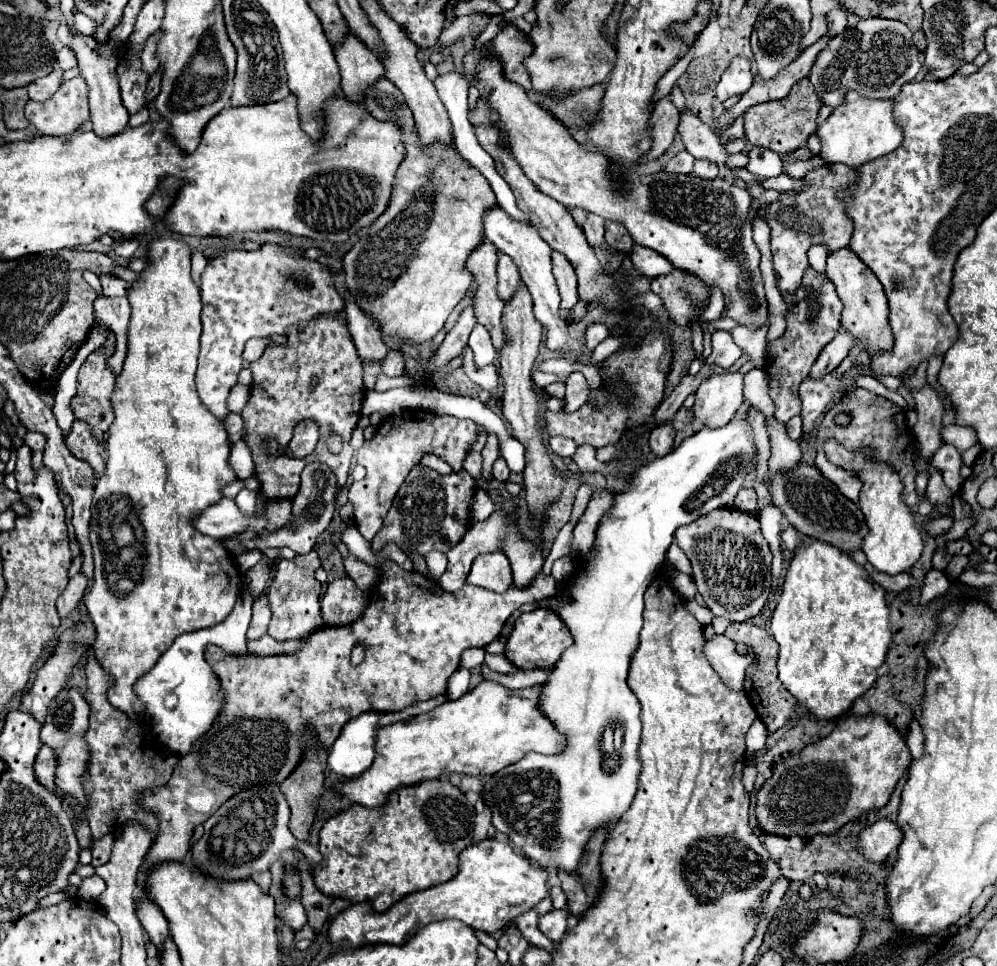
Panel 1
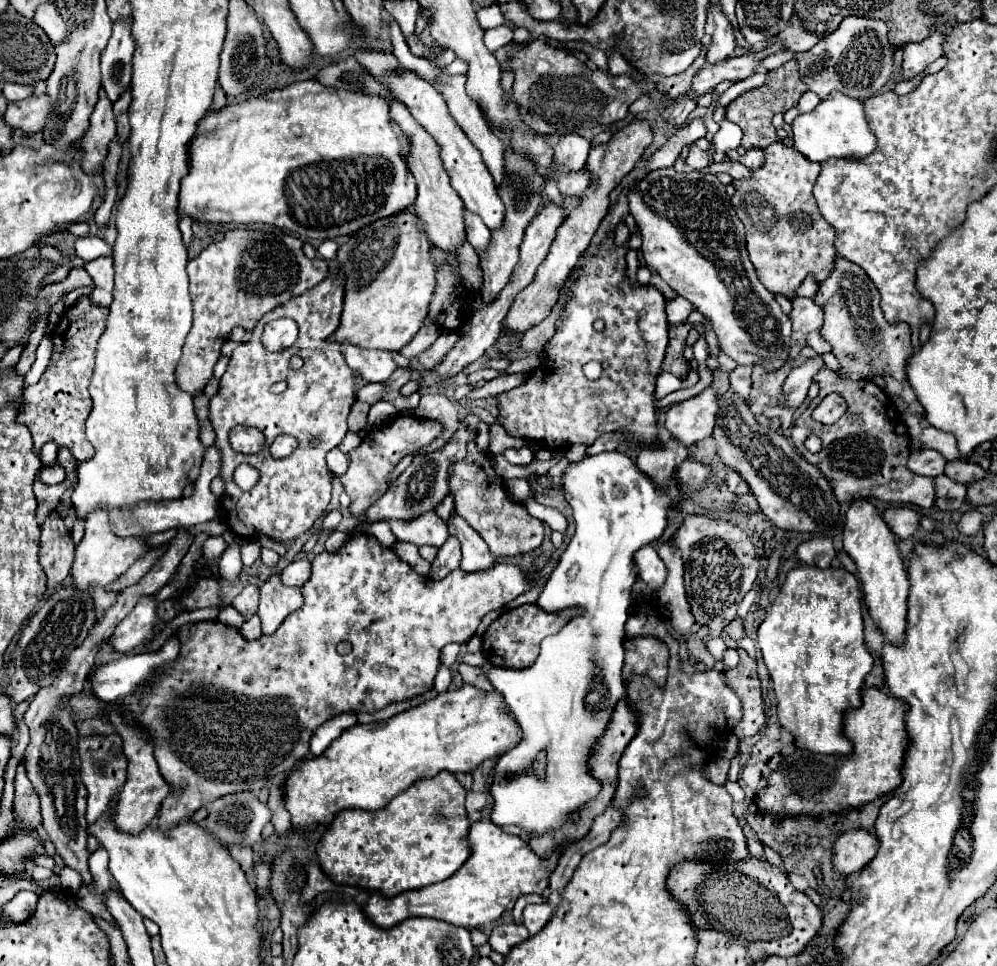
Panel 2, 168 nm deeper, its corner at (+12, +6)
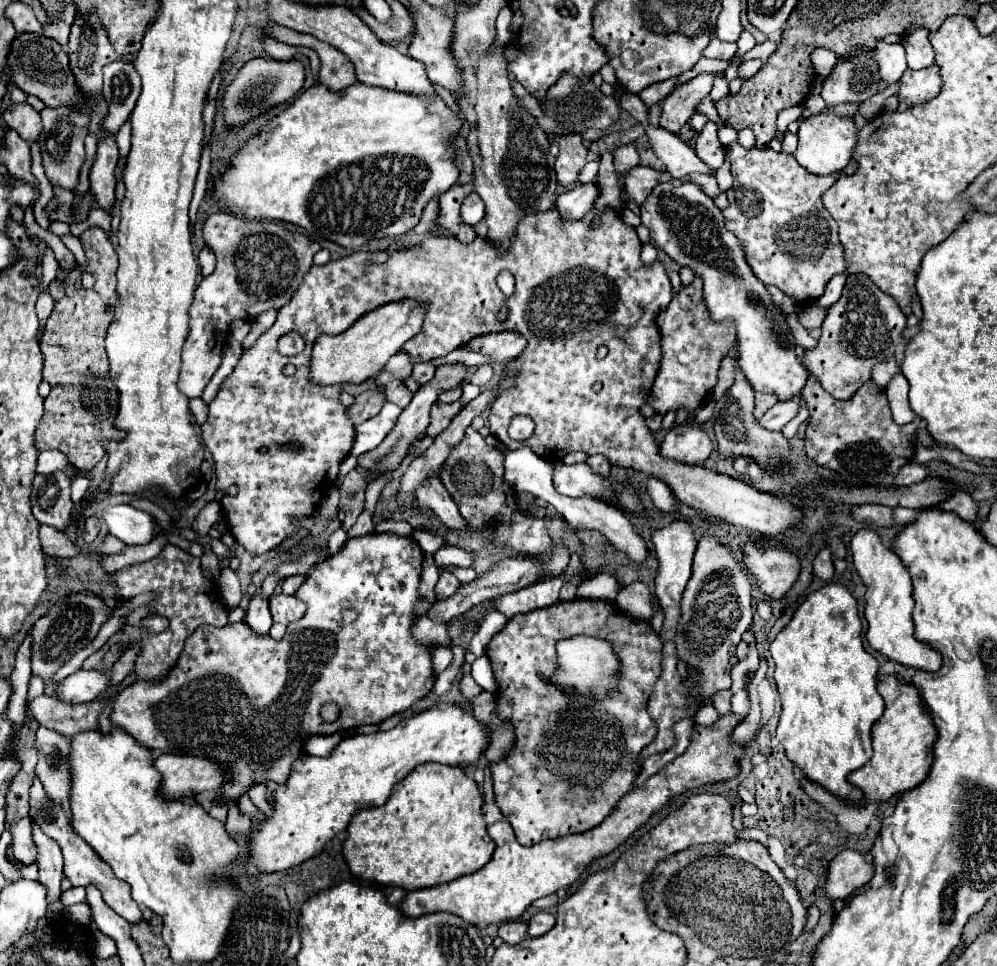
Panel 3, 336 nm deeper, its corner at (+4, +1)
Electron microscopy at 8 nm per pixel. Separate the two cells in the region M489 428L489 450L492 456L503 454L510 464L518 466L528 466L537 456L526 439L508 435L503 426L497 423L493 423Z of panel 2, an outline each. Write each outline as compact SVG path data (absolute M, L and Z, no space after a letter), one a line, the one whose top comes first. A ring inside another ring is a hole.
M493 423L491 426L489 426L489 428L489 450L492 456L503 454L504 451L512 448L522 448L523 446L527 446L527 444L529 444L526 439L508 435L506 430L504 430L503 426L500 424Z
M530 444L518 449L509 449L503 453L504 459L508 460L510 464L518 466L528 466L534 460L537 453L532 450Z

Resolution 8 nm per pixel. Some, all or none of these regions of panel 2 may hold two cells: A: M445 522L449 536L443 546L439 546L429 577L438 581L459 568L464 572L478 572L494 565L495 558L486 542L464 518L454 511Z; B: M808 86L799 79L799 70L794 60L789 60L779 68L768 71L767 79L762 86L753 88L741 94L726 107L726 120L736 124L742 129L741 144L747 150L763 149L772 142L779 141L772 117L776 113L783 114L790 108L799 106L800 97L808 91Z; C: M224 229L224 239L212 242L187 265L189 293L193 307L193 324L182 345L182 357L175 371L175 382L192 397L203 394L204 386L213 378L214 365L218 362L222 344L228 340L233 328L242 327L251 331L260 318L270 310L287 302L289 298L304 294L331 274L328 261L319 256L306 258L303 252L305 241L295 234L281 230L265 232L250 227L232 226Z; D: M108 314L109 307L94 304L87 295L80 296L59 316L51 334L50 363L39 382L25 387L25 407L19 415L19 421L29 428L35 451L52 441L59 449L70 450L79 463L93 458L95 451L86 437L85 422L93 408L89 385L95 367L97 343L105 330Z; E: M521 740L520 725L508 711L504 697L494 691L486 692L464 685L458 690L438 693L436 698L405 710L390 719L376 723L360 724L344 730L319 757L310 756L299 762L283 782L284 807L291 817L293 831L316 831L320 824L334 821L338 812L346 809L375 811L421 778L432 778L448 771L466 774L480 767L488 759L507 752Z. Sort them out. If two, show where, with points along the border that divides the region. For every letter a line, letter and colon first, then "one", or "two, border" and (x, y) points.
A: two, border (449, 535), (459, 542), (460, 567)
B: one
C: one
D: one
E: one

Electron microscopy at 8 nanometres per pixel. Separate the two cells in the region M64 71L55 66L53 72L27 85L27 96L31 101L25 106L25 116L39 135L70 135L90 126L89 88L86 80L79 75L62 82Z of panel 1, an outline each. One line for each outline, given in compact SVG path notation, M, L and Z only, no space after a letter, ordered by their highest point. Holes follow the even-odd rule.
M55 66L53 72L27 85L27 96L30 100L45 102L54 96L59 90L64 71L65 69Z
M83 76L61 82L59 90L45 102L30 101L25 106L26 119L39 135L62 136L74 134L90 126L89 88Z

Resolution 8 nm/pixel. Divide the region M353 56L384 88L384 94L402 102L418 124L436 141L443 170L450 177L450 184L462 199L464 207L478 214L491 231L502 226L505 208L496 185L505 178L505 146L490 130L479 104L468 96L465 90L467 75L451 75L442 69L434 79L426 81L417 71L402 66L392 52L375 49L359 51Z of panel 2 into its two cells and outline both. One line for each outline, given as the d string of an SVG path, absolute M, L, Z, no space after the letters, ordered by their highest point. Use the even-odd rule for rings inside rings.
M368 50L367 52L356 52L354 59L364 67L372 78L382 88L384 94L391 95L395 101L402 102L412 117L418 121L418 124L430 134L436 145L439 146L440 158L443 164L443 170L450 177L450 184L462 199L464 207L478 214L482 221L491 231L496 227L502 226L504 221L504 203L500 199L494 178L484 164L480 151L472 145L469 138L462 132L460 126L448 110L444 96L438 92L429 81L422 78L417 71L402 66L392 52L380 50Z
M444 69L440 70L436 77L429 80L430 84L442 93L446 105L450 112L450 115L460 126L462 132L469 138L472 145L476 146L478 151L480 151L481 157L484 159L484 164L488 167L489 173L494 178L495 184L501 184L504 180L504 150L505 146L495 135L487 121L484 119L483 111L479 107L479 104L472 101L472 98L468 96L467 90L465 90L465 83L467 81L467 75L458 74L451 75L445 73Z

